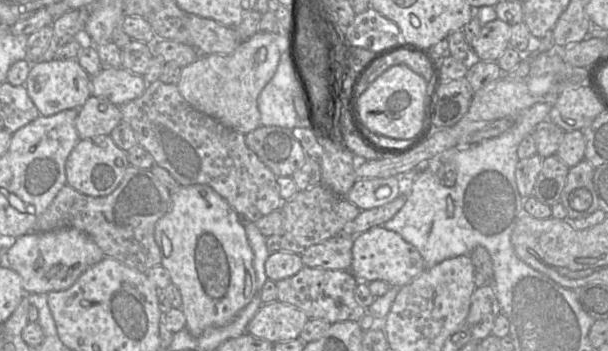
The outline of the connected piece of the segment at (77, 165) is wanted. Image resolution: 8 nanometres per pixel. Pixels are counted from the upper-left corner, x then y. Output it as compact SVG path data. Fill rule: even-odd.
M110 135L79 139L65 163L66 182L82 194L106 196L119 185L129 165L127 152L116 146Z

